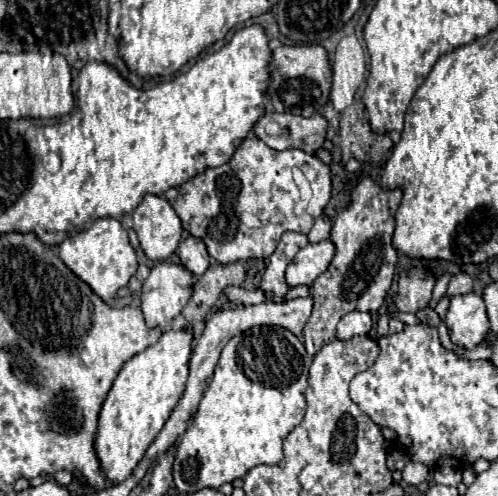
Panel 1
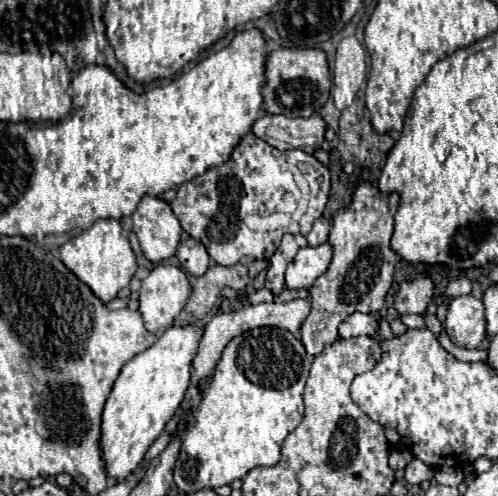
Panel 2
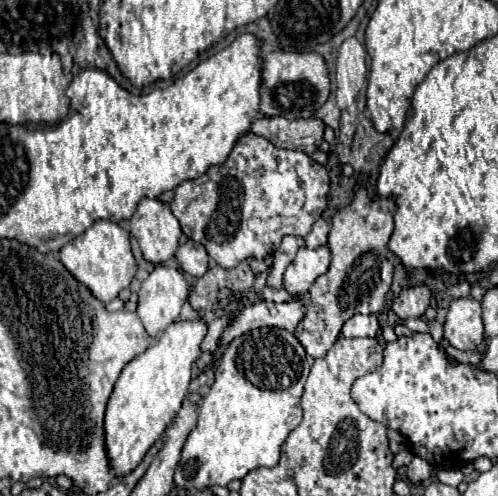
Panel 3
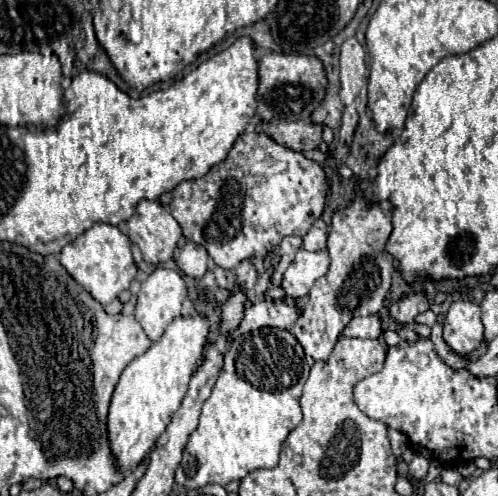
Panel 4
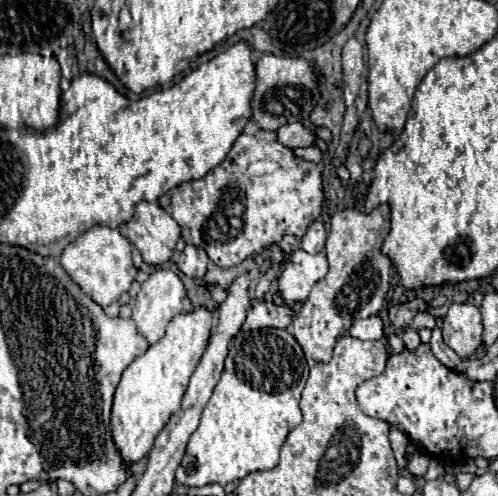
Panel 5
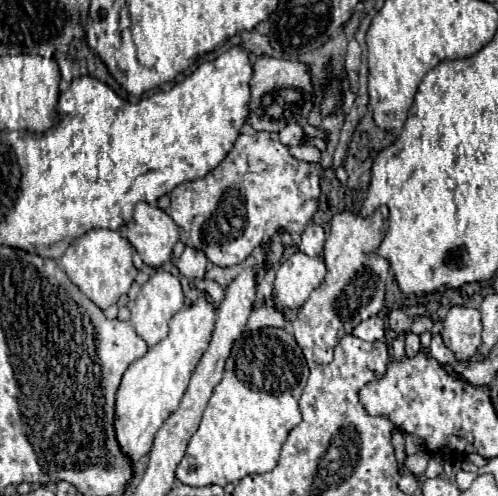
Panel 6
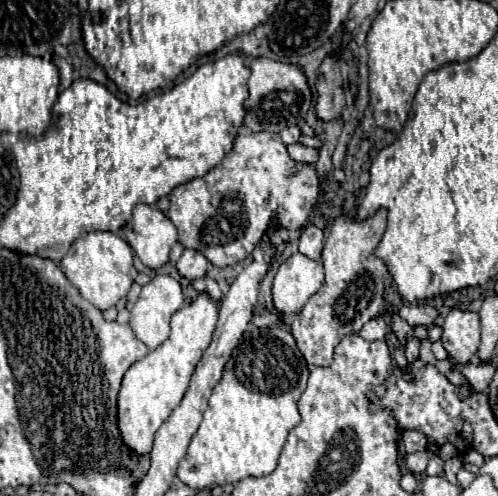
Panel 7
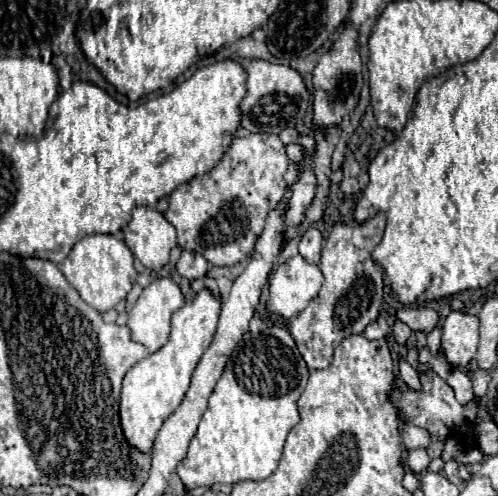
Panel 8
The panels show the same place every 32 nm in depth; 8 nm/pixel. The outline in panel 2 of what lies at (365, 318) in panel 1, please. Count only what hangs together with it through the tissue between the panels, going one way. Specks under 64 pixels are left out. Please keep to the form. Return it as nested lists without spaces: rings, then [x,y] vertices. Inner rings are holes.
[[[352,314],[340,324],[340,336],[352,338],[352,336],[374,336],[378,330],[378,320],[374,314]]]

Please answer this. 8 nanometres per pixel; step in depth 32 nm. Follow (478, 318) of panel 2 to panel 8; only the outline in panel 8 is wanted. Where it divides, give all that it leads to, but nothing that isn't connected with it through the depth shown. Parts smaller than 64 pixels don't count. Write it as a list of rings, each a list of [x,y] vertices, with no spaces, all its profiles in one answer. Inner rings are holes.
[[[452,310],[442,324],[442,354],[456,366],[466,368],[478,346],[478,318]]]

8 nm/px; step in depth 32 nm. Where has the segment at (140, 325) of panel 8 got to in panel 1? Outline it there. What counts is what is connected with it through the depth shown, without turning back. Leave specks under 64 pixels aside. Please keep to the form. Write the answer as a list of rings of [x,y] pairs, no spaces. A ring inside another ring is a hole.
[[[158,262],[142,282],[142,314],[148,328],[164,328],[192,296],[192,274],[180,264]]]

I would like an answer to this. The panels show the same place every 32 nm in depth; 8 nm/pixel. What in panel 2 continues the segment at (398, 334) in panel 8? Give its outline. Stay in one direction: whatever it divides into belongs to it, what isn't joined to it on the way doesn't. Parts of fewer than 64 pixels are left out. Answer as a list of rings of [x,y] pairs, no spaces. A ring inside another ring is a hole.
[[[418,276],[414,282],[404,282],[400,286],[400,292],[394,300],[394,308],[396,312],[402,314],[424,314],[426,312],[426,304],[430,304],[434,294],[434,284],[430,282],[430,278]]]

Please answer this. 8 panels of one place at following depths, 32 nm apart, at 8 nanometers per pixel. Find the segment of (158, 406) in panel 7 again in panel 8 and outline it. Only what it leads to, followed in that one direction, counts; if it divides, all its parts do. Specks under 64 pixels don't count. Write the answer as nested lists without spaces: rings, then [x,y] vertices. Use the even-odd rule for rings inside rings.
[[[202,288],[192,302],[184,304],[172,314],[172,334],[168,342],[148,358],[134,364],[124,376],[122,396],[120,396],[120,422],[126,440],[142,452],[150,452],[158,430],[164,420],[180,406],[196,364],[200,362],[204,350],[212,344],[216,334],[216,324],[220,316],[222,300],[214,296],[208,288]]]

